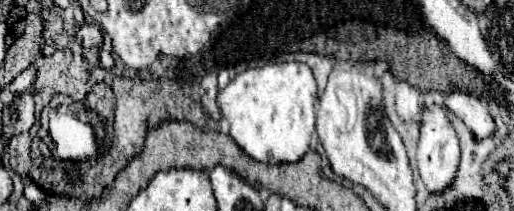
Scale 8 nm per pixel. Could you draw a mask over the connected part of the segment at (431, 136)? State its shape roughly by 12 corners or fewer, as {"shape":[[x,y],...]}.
{"shape":[[440,104],[422,108],[418,168],[430,192],[456,174],[458,136]]}

